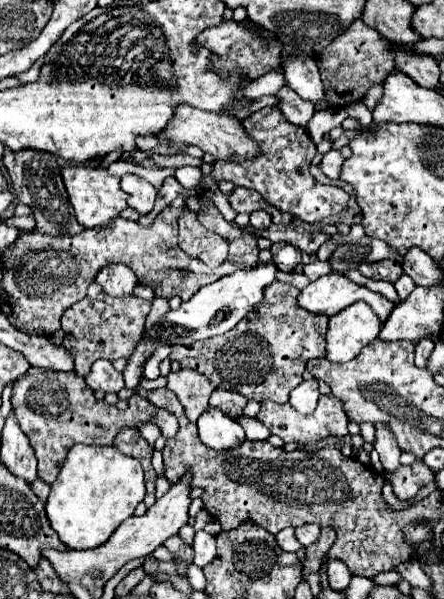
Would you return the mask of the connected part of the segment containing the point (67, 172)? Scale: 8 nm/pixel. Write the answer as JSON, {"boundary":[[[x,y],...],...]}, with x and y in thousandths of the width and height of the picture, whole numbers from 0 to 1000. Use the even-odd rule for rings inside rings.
{"boundary":[[[146,279],[137,282],[155,336],[169,349],[173,369],[187,379],[241,379],[277,349],[286,349],[286,322],[268,312],[268,295],[245,292],[236,282],[214,279]]]}

